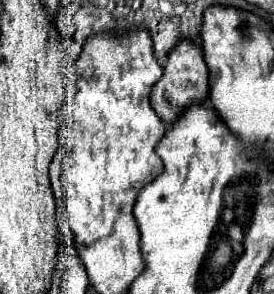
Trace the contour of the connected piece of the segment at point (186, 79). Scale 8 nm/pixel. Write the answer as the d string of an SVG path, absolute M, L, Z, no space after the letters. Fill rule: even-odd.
M181 39L181 43L177 43L177 47L169 53L167 63L163 67L163 75L153 85L153 91L151 91L151 105L165 125L171 125L185 107L189 107L191 103L201 103L207 97L209 93L207 77L209 77L209 71L203 61L201 49L195 43L189 43L189 39Z

